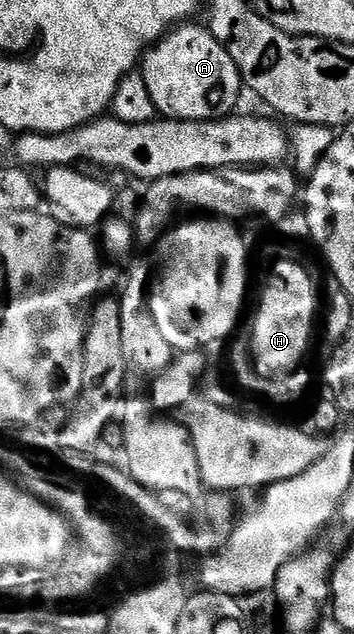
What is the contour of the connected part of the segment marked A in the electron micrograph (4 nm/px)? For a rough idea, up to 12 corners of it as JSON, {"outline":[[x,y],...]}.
{"outline":[[205,25],[147,49],[140,73],[162,118],[212,122],[244,94]]}

